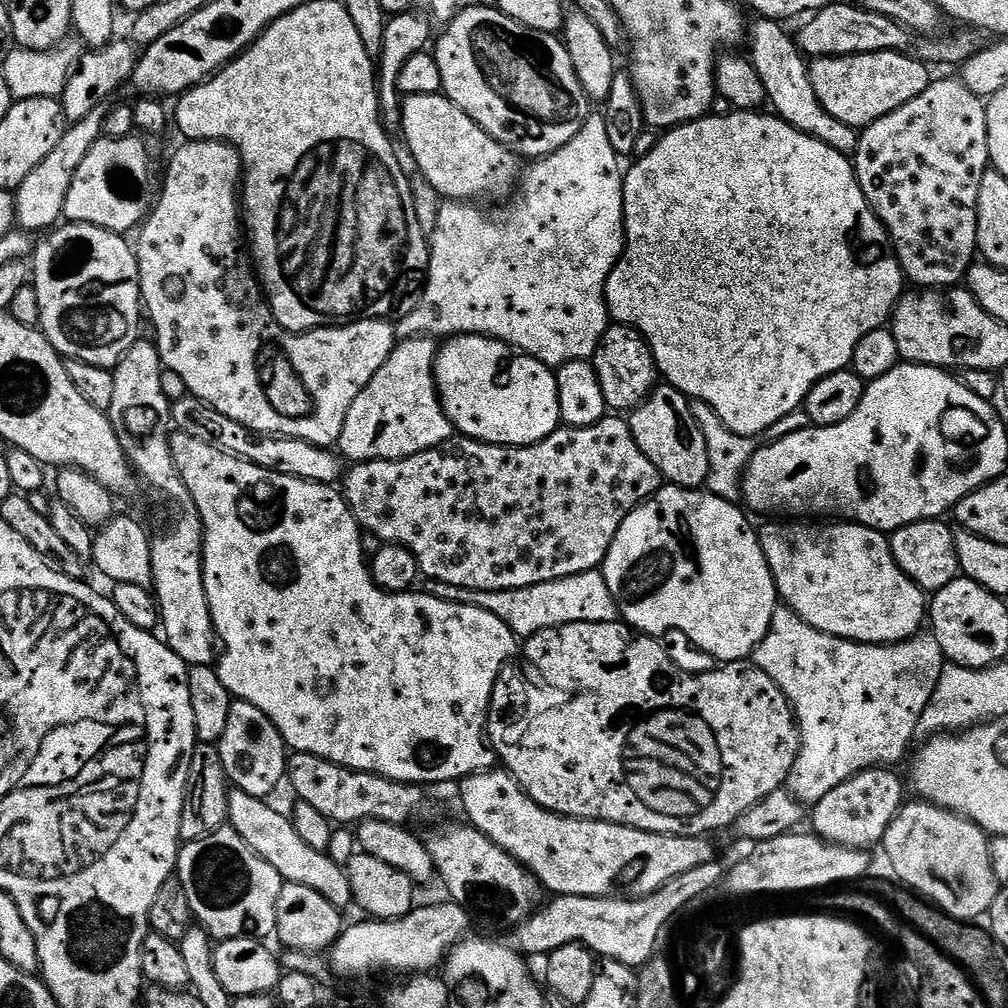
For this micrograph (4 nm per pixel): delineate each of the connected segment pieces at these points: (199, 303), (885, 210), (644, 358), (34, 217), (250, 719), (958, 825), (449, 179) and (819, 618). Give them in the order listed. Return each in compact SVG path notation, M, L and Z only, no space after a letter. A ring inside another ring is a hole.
M190 140L181 145L168 164L164 189L161 192L159 189L158 199L139 229L140 245L137 243L134 248L140 267L142 304L147 319L148 316L152 319L152 328L156 331L154 343L160 352L161 365L167 371L178 374L178 378L186 382L191 395L252 431L276 437L293 436L316 444L319 448L331 449L339 445L342 426L346 426L346 414L350 414L354 398L362 394L370 378L378 374L398 343L395 327L384 318L365 318L343 326L325 326L289 335L286 355L312 395L314 411L309 416L298 418L286 418L278 414L267 401L261 384L258 361L264 335L268 332L268 324L273 323L273 318L266 293L246 247L242 200L238 195L242 184L240 156L232 145L223 144L220 140Z
M953 78L953 80L936 80L933 79L931 83L929 83L928 89L924 91L922 94L918 94L918 98L914 98L910 102L906 102L902 107L898 110L894 110L890 114L886 114L880 120L876 120L869 126L869 128L863 129L859 133L858 139L856 141L856 150L854 153L854 167L856 169L856 177L858 178L858 182L862 186L862 194L866 194L866 202L870 202L872 204L872 209L878 214L878 218L884 223L884 229L888 232L889 238L891 238L892 243L896 249L896 257L898 258L898 262L902 266L902 270L904 271L905 277L909 281L912 280L913 285L919 286L924 290L947 290L953 286L959 285L961 281L965 279L968 275L969 268L972 267L974 261L978 256L978 249L976 247L976 235L978 234L978 190L982 186L982 178L984 177L984 173L989 171L990 161L988 158L988 127L986 126L986 114L988 113L985 101L981 99L979 96L975 96L973 92L971 92L968 87L964 85L964 81L959 78Z
M613 323L605 330L603 340L596 347L594 367L602 386L602 394L612 410L639 408L658 384L656 359L652 357L648 341L635 328L622 324Z
M99 104L94 110L90 110L90 114L86 114L86 118L75 121L65 131L62 142L58 142L58 146L54 146L54 150L50 150L50 154L46 154L46 158L42 158L42 162L38 162L38 166L34 166L30 174L26 174L26 182L15 189L16 222L21 229L40 234L51 229L63 217L70 182L74 182L74 174L82 158L86 158L97 140L101 139L108 109L108 104Z
M233 699L230 706L230 719L226 721L226 730L218 742L222 766L229 781L246 794L261 798L271 797L271 792L279 784L283 785L288 770L289 749L282 734L258 706L245 700Z
M927 802L905 803L890 822L882 841L882 849L888 855L892 868L896 871L895 879L901 885L912 889L913 893L927 898L936 907L949 912L959 920L975 921L991 909L996 901L998 885L996 875L990 866L989 837L984 829L967 816L960 816L957 812L949 812L946 808L939 808L936 804Z
M443 94L409 96L400 113L402 137L417 164L419 175L452 202L476 202L479 196L511 197L522 175L516 153L502 146Z
M788 522L792 524L764 524L759 525L758 535L762 554L766 554L766 562L770 566L770 574L776 583L776 595L787 607L795 612L810 626L822 630L831 636L841 636L844 640L854 640L857 644L898 644L909 640L912 636L925 627L926 613L930 604L926 599L926 593L919 588L911 578L898 566L898 562L892 553L892 541L887 535L873 528L867 528L855 522Z

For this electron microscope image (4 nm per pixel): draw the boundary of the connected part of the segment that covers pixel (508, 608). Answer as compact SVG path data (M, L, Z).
M600 570L574 574L566 578L558 578L554 582L542 582L534 586L511 588L510 590L502 590L501 592L471 593L466 588L455 588L446 582L438 582L437 580L428 580L426 590L430 595L437 596L443 600L457 600L459 604L472 603L482 610L490 610L490 614L502 618L502 622L506 622L506 626L510 626L513 634L518 638L537 636L542 630L557 628L563 624L577 624L578 622L586 622L587 624L615 624L620 616L620 605L616 603L614 594L610 594L610 586L606 586L606 578L603 571Z

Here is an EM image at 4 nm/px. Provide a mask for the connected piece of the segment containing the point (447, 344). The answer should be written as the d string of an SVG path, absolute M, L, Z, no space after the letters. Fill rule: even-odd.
M461 334L447 337L436 353L436 387L440 389L440 404L453 429L469 440L500 444L503 448L525 448L542 442L562 424L555 371L491 336Z

